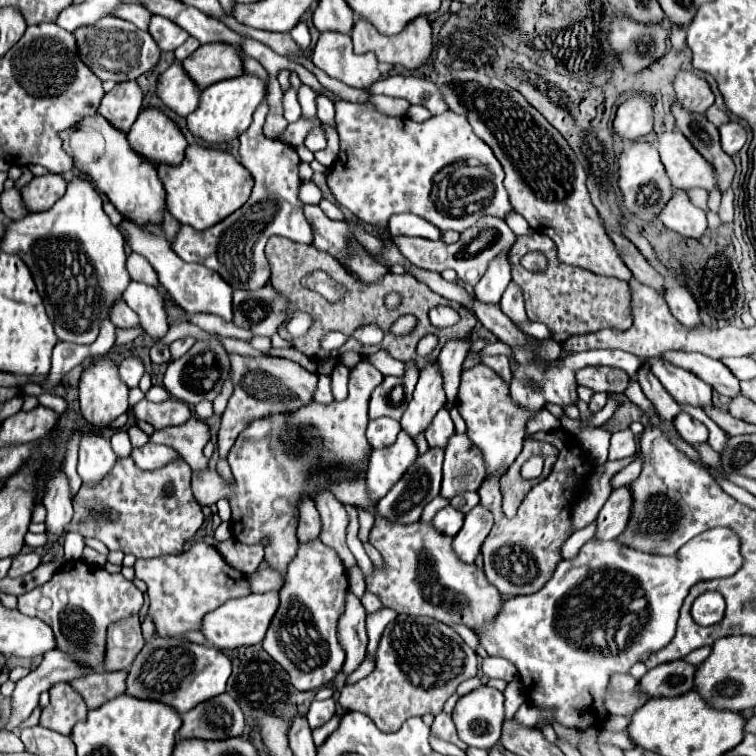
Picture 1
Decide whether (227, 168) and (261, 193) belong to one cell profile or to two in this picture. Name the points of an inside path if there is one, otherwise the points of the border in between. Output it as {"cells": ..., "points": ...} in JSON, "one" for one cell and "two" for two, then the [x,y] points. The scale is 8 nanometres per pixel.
{"cells":"two","points":[[182,225],[192,226],[196,230],[207,230],[230,216],[230,214],[233,214],[248,201],[254,187],[254,179],[250,172],[240,163]]}

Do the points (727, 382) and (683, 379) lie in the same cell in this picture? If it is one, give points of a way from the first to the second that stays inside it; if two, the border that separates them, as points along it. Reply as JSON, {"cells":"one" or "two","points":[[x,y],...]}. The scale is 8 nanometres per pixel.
{"cells":"two","points":[[661,357],[661,359],[667,360],[677,367],[686,368],[686,370],[693,372],[693,375],[698,376],[705,383],[711,384],[713,390]]}

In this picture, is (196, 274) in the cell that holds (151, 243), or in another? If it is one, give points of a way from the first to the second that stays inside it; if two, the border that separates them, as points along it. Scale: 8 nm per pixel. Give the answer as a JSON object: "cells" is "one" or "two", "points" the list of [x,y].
{"cells":"one","points":[[179,286],[190,278]]}

